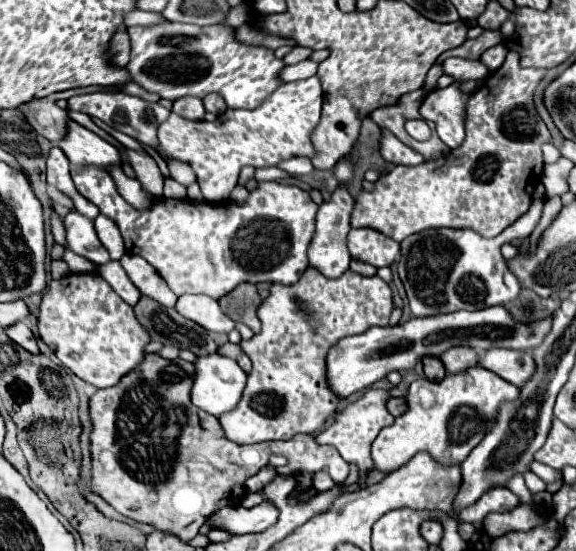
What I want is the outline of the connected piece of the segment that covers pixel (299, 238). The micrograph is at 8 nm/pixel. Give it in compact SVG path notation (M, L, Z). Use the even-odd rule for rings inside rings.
M73 169L71 177L77 191L117 223L127 253L147 259L175 295L203 293L219 299L245 281L291 285L309 267L307 247L315 233L317 205L307 191L295 185L259 183L241 207L161 199L151 209L135 209L117 195L111 175Z

